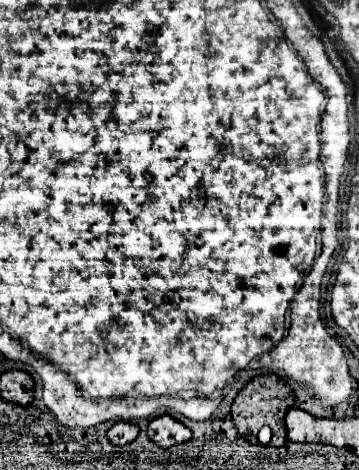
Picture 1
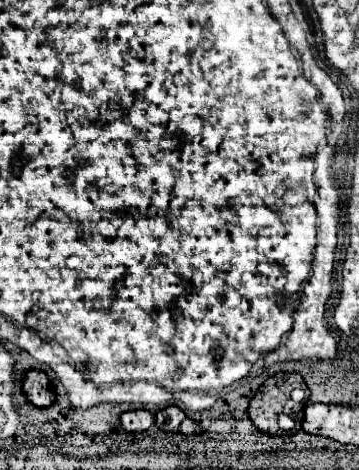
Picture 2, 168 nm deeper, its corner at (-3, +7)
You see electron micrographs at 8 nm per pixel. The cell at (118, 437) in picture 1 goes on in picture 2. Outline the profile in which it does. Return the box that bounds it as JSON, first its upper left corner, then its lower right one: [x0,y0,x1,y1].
[121,411,155,431]

